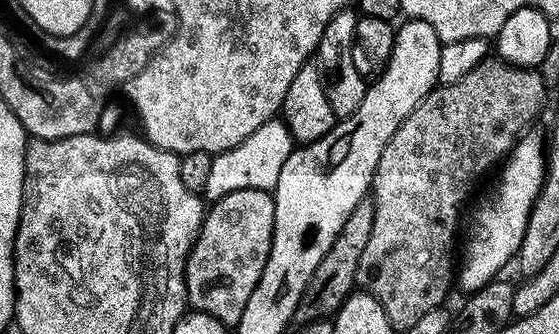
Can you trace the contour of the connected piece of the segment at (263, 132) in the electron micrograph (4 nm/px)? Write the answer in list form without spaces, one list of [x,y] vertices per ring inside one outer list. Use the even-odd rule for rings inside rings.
[[[282,120],[266,121],[261,127],[257,127],[257,131],[253,131],[253,135],[249,135],[249,139],[237,143],[237,147],[212,156],[209,179],[203,188],[206,200],[214,203],[233,191],[246,189],[274,190],[277,175],[281,175],[281,167],[285,167],[285,159],[289,159],[292,148],[291,133]]]

